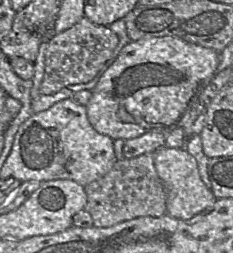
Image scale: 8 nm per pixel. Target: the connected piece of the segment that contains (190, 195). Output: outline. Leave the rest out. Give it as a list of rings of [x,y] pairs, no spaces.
[[[159,148],[154,152],[154,165],[166,189],[166,213],[169,216],[190,219],[216,202],[217,198],[200,176],[196,159],[184,148]]]

